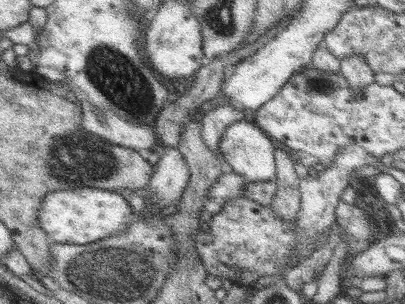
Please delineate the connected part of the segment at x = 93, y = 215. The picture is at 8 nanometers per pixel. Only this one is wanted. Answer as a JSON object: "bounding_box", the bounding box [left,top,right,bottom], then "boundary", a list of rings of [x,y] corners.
{"bounding_box":[38,187,132,245],"boundary":[[[81,187],[52,191],[43,196],[38,211],[39,227],[54,243],[87,245],[112,235],[123,233],[132,221],[132,211],[126,198],[104,189]]]}

